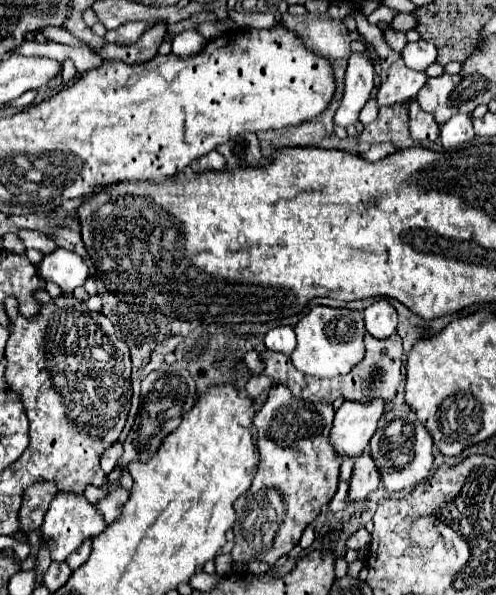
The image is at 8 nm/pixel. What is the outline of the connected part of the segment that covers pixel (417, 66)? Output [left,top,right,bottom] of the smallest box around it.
[401,40,437,70]

